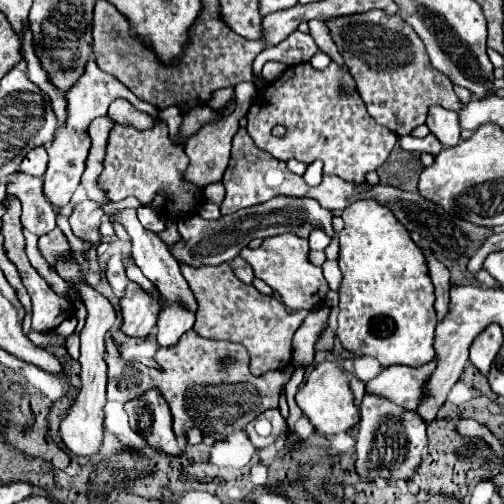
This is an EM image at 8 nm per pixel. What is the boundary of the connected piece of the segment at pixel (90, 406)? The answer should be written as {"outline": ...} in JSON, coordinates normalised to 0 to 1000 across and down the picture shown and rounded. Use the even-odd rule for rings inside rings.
{"outline":[[[159,567],[163,599],[175,615],[171,647],[159,663],[159,766],[147,782],[147,794],[131,817],[131,825],[119,837],[119,869],[123,885],[143,897],[147,905],[179,909],[202,893],[206,873],[206,829],[210,829],[210,683],[206,663],[218,655],[218,647],[230,637],[232,625],[218,599],[187,571]]]}

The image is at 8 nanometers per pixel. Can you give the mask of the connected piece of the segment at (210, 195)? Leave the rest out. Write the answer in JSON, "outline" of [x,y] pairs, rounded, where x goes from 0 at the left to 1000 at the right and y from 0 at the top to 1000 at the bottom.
{"outline":[[[440,361],[413,365],[413,369],[405,373],[405,397],[425,401],[425,405],[437,405],[437,401],[444,397],[444,369],[440,369]]]}

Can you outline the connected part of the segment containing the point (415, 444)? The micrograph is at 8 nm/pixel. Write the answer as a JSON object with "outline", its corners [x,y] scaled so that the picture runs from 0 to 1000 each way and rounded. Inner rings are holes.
{"outline":[[[722,786],[714,802],[714,837],[698,849],[698,865],[706,873],[706,940],[714,948],[734,948],[734,956],[766,952],[770,960],[806,960],[821,948],[825,929],[837,917],[837,897],[849,881],[845,841],[825,829],[825,817],[778,806],[778,798],[758,798],[754,790]],[[762,845],[762,861],[754,869],[754,853]]]}

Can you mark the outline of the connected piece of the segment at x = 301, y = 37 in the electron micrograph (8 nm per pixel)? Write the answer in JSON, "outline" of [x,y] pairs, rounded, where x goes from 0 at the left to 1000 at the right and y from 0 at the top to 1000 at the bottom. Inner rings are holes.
{"outline":[[[579,63],[567,79],[560,79],[552,91],[520,99],[508,119],[504,119],[504,143],[508,151],[516,151],[516,139],[528,123],[544,119],[544,123],[560,123],[567,131],[591,131],[591,127],[607,127],[615,123],[615,115],[631,103],[623,79],[615,67],[599,67],[599,63]]]}

